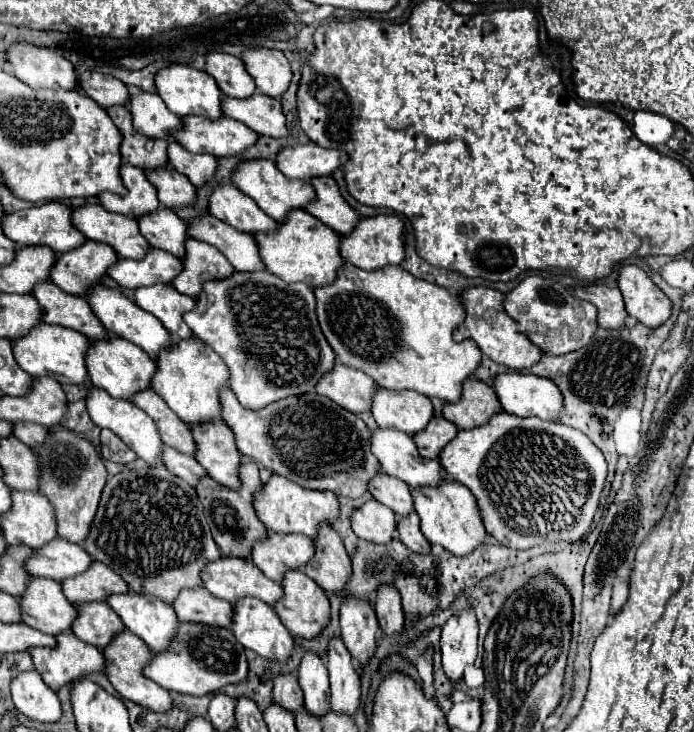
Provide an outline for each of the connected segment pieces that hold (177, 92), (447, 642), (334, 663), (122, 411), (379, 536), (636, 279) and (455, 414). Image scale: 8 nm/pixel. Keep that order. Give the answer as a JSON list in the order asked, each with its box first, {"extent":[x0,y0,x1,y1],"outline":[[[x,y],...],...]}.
[{"extent":[155,63,223,119],"outline":[[[173,63],[173,65],[157,71],[155,73],[155,87],[157,87],[157,95],[165,101],[167,109],[179,117],[201,115],[207,119],[219,119],[223,115],[221,113],[221,91],[219,91],[217,83],[213,81],[211,75],[207,75],[205,71],[197,71],[191,65]]]},{"extent":[441,609,477,681],"outline":[[[461,609],[451,615],[451,619],[441,629],[441,653],[443,653],[443,669],[451,681],[459,681],[467,665],[475,663],[477,657],[477,619],[473,617],[473,609]]]},{"extent":[327,637,361,715],"outline":[[[341,637],[329,639],[327,669],[331,677],[331,709],[337,713],[353,715],[359,707],[361,685],[359,673],[351,661],[351,653],[343,645]]]},{"extent":[85,387,161,465],"outline":[[[91,387],[85,395],[85,407],[87,413],[91,417],[91,421],[99,427],[99,429],[111,429],[129,449],[133,449],[137,453],[137,457],[145,459],[149,465],[159,465],[161,463],[161,437],[157,435],[157,427],[153,423],[153,419],[149,419],[145,415],[145,411],[141,411],[137,405],[129,403],[129,401],[121,401],[111,397],[109,393],[105,393],[99,387]]]},{"extent":[351,501,397,543],"outline":[[[367,501],[353,509],[351,529],[359,539],[371,543],[389,543],[397,527],[397,517],[391,509],[377,501]]]},{"extent":[617,265,671,327],"outline":[[[637,265],[619,269],[617,287],[623,295],[625,311],[647,327],[659,327],[671,317],[671,301]]]},{"extent":[443,377,501,429],"outline":[[[475,377],[463,381],[463,393],[457,403],[443,405],[443,417],[459,429],[479,427],[497,411],[501,411],[501,403],[495,397],[495,391]]]}]

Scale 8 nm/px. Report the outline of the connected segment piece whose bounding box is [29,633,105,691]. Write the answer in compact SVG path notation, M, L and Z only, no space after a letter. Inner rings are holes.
M59 633L55 641L55 647L29 649L35 669L53 691L59 691L59 687L73 683L89 673L103 671L105 659L99 649L81 643L71 633Z

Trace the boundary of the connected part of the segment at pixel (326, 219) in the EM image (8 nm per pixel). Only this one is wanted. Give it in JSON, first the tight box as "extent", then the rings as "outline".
{"extent":[305,177,359,235],"outline":[[[317,177],[317,181],[311,181],[311,185],[317,193],[317,201],[313,201],[313,205],[309,205],[305,211],[317,217],[329,229],[335,229],[339,235],[351,233],[359,221],[359,215],[345,203],[337,183],[331,177]]]}

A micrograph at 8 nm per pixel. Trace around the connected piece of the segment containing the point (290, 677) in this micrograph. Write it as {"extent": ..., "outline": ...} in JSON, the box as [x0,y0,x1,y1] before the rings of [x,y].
{"extent":[273,673,303,713],"outline":[[[279,673],[273,679],[273,701],[291,713],[303,707],[303,693],[293,673]]]}

